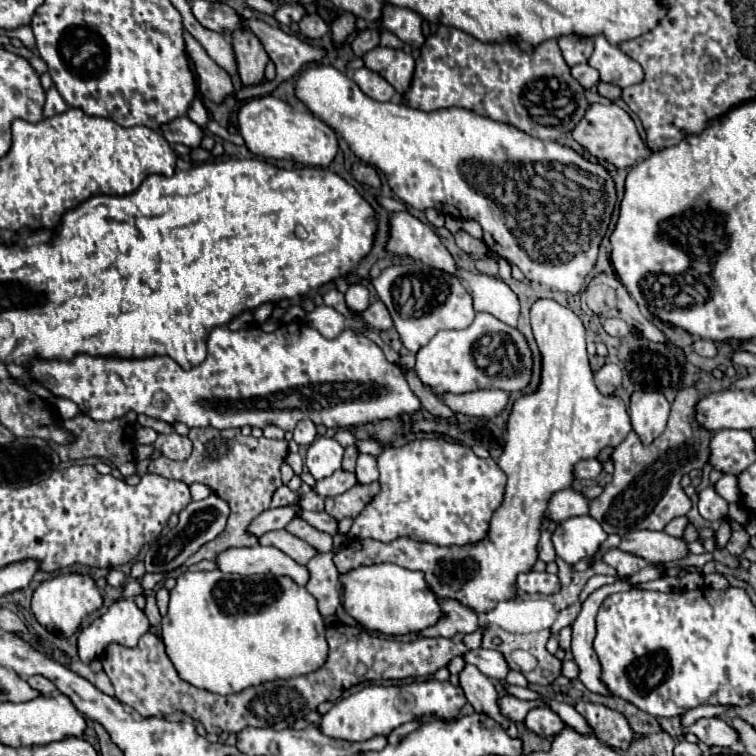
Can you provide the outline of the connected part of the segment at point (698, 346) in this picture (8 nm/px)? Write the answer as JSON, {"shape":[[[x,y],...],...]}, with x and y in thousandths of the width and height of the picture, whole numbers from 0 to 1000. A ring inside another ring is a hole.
{"shape":[[[921,448],[915,454],[915,462],[926,470],[926,472],[947,472],[950,470],[950,456],[944,451],[931,451],[931,448]]]}

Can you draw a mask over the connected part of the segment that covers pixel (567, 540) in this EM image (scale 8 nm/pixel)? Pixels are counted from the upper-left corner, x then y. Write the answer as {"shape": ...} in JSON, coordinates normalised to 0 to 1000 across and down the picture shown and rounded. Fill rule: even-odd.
{"shape":[[[780,681],[757,684],[741,692],[730,708],[735,734],[749,745],[765,745],[770,737],[786,734],[804,705]]]}

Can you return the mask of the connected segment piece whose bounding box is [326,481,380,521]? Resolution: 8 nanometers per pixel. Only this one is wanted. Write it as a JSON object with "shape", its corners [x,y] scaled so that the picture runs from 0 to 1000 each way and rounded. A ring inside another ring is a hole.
{"shape":[[[471,639],[466,647],[460,647],[452,655],[444,657],[431,657],[431,679],[439,681],[444,689],[455,684],[474,684],[474,679],[481,673],[481,668],[503,649],[503,639]]]}

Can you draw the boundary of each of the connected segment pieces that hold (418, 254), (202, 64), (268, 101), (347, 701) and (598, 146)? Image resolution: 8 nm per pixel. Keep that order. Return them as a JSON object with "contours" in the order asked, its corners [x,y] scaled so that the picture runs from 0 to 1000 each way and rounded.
{"contours":[[[[540,279],[516,284],[516,311],[511,319],[511,332],[540,337],[566,353],[585,356],[590,361],[603,361],[603,348],[582,321],[579,311]]],[[[243,41],[243,57],[246,57],[246,73],[254,81],[259,102],[262,102],[265,123],[278,134],[291,136],[302,123],[310,120],[304,99],[299,94],[294,94],[294,89],[288,89],[272,73],[270,62],[249,41]]],[[[360,126],[323,134],[312,144],[312,155],[315,173],[323,181],[328,197],[344,208],[386,210],[405,221],[434,221],[447,200],[447,181],[439,168],[434,168],[418,152],[394,147]]],[[[550,901],[545,906],[532,906],[532,909],[505,909],[505,906],[489,906],[481,909],[479,914],[460,919],[450,927],[442,930],[442,935],[426,946],[421,964],[442,978],[455,978],[455,980],[484,980],[497,972],[513,975],[519,964],[529,962],[537,954],[548,954],[556,948],[577,946],[587,954],[598,954],[606,940],[614,935],[616,922],[608,909],[601,909],[595,901]]],[[[786,136],[775,152],[770,155],[770,160],[762,165],[762,171],[757,173],[757,181],[775,197],[780,200],[780,205],[786,205],[788,210],[799,210],[804,216],[810,216],[817,224],[828,224],[828,221],[839,221],[844,213],[854,210],[862,200],[860,194],[849,187],[836,155],[817,142],[815,136],[807,139],[794,139]]]]}

